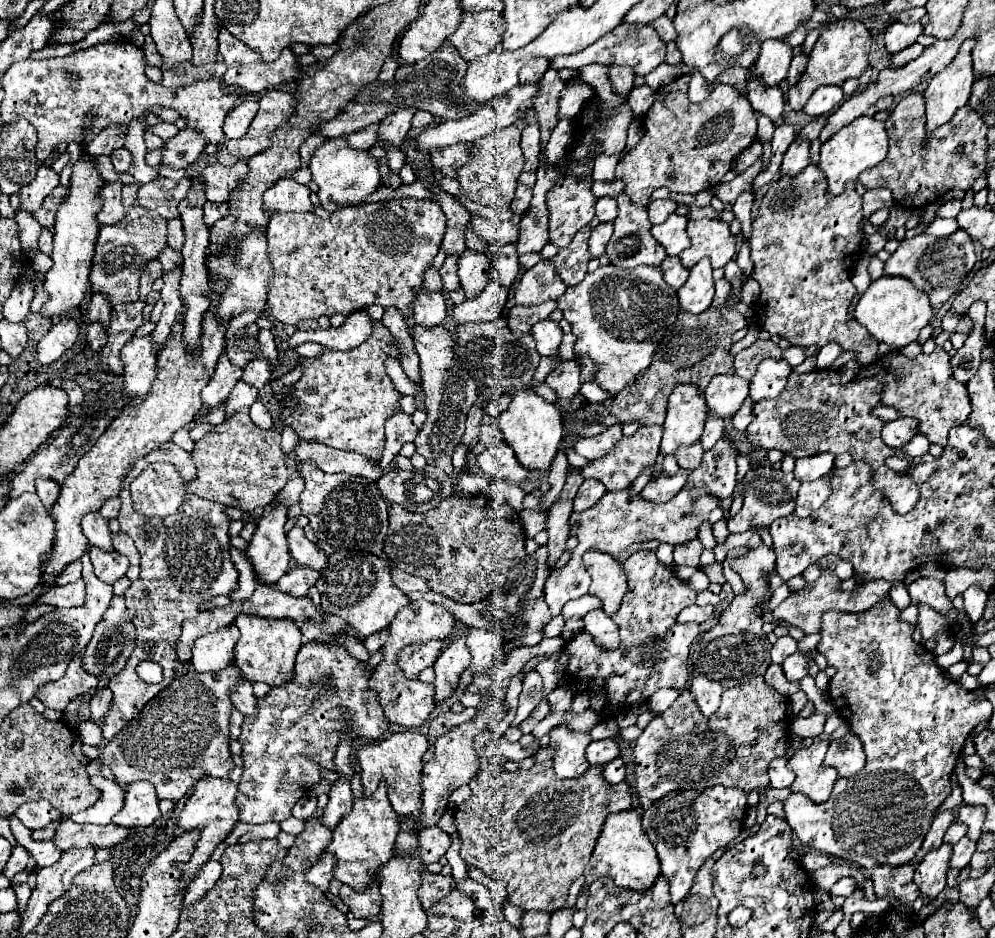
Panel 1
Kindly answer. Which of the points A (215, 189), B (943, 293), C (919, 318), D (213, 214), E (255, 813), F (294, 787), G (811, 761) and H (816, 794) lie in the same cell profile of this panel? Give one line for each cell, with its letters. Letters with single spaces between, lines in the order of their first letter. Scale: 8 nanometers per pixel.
A
B
C
D
E F
G H

